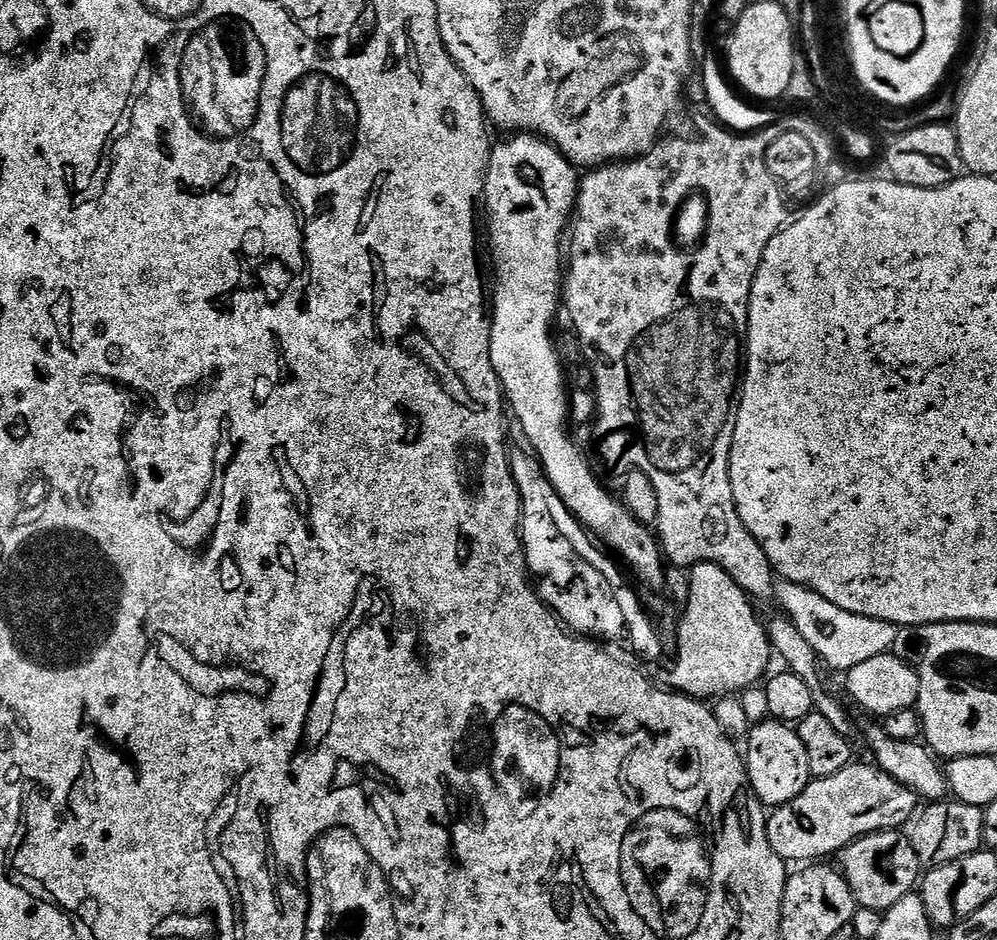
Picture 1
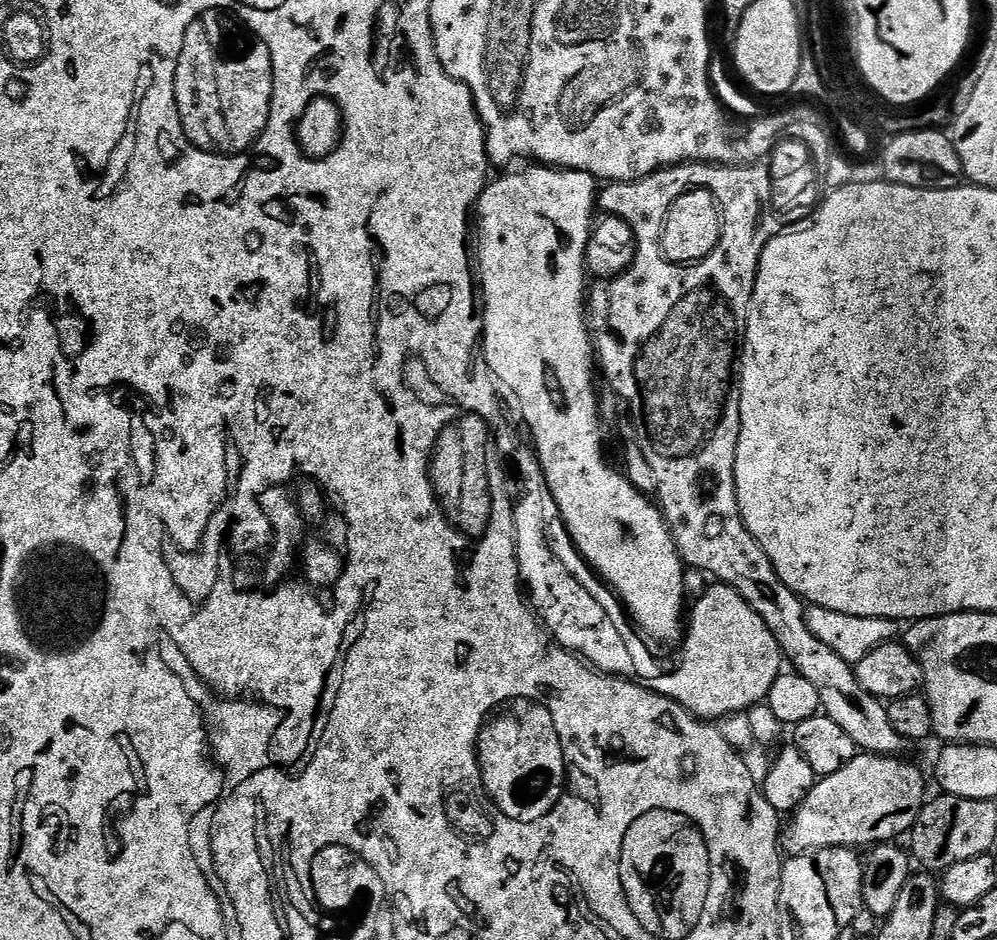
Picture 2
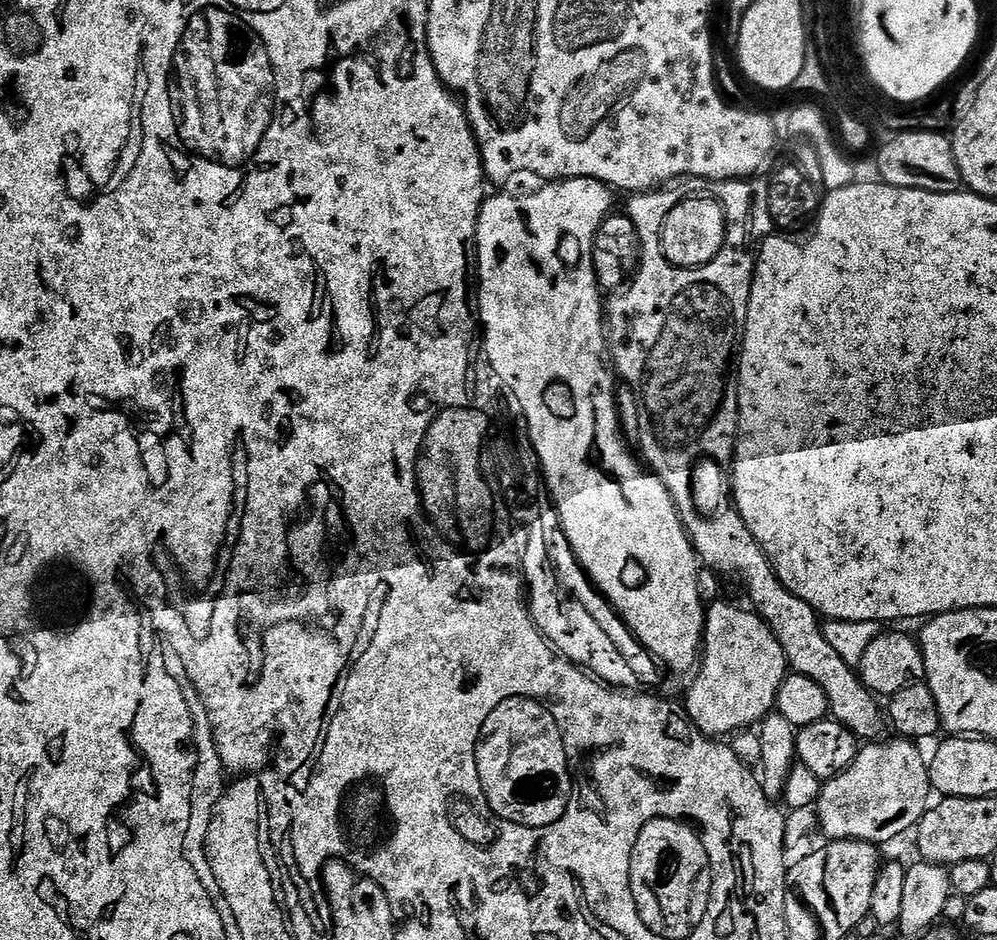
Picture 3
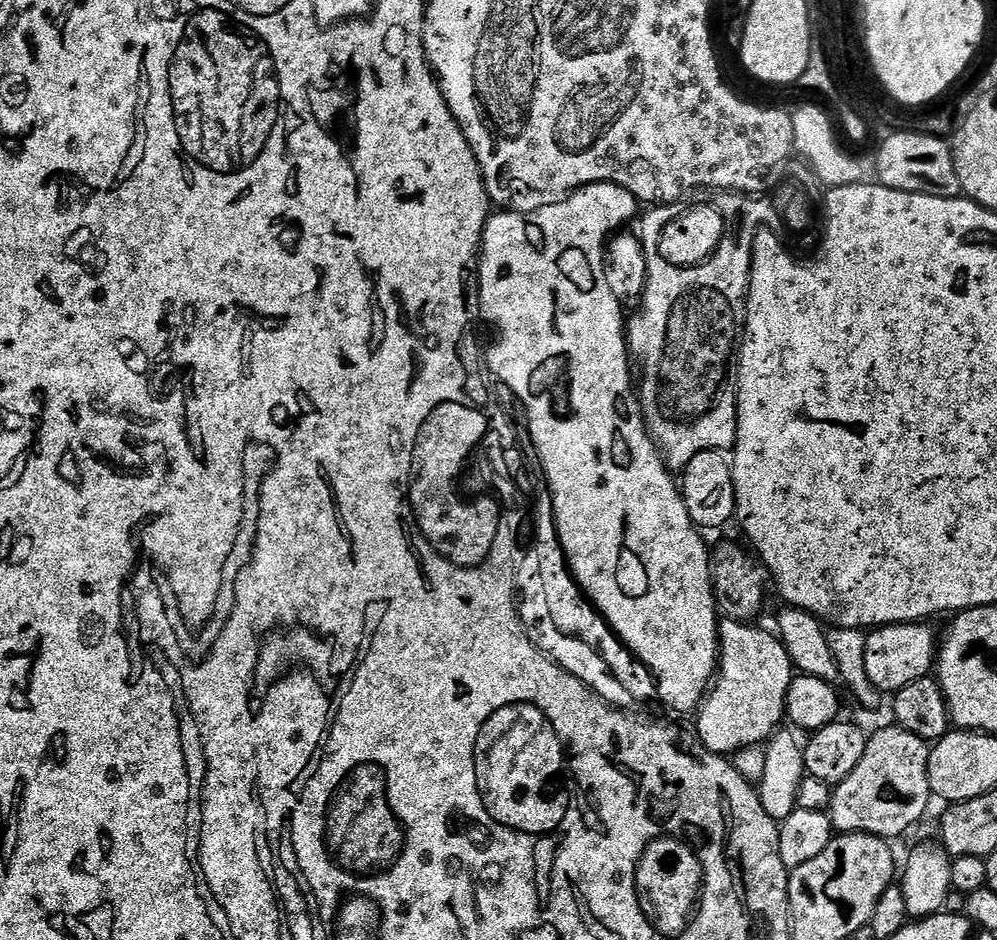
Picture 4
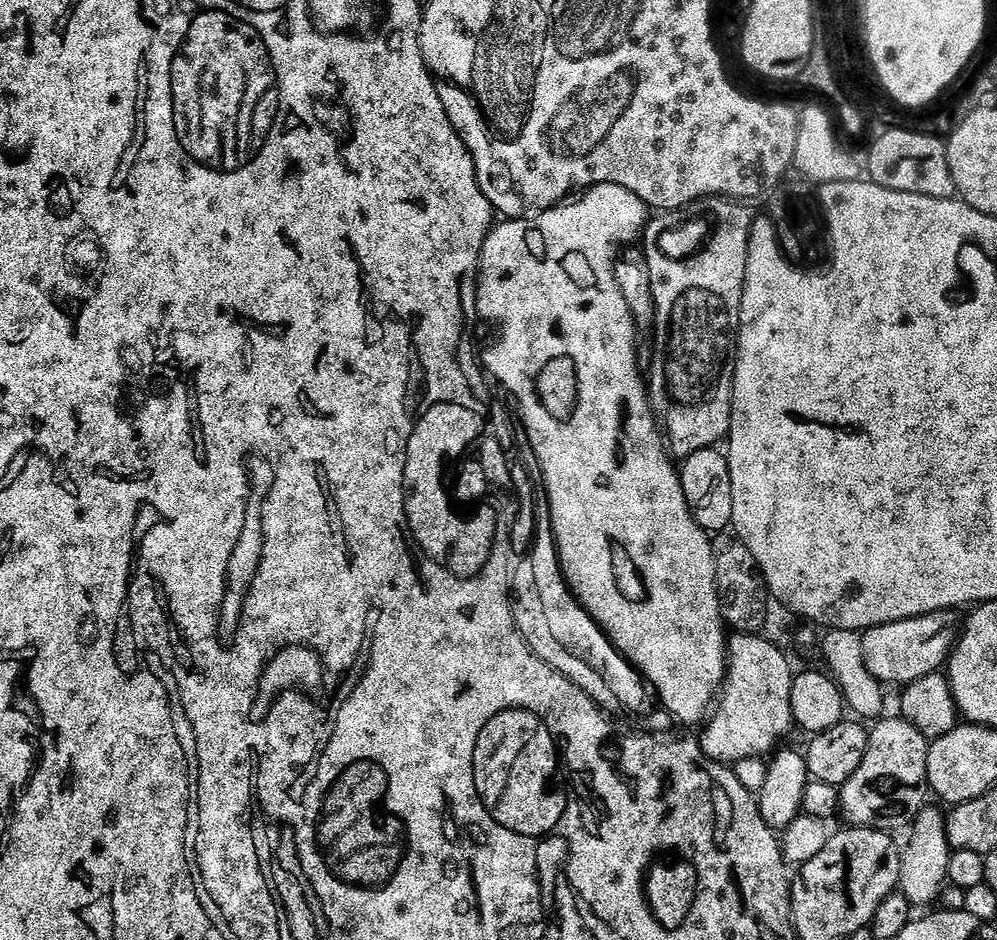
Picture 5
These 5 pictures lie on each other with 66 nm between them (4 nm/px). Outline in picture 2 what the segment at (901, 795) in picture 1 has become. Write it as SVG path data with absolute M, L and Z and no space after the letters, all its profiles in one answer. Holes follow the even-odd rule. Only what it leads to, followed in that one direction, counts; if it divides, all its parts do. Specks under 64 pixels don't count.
M858 754L838 774L821 776L816 784L806 794L806 798L796 807L792 820L787 821L782 832L782 840L792 847L796 854L811 852L818 848L850 848L860 850L863 844L875 846L895 841L896 836L911 833L916 825L916 819L926 803L924 796L924 776L912 764L907 764L907 759L895 756L870 756Z

